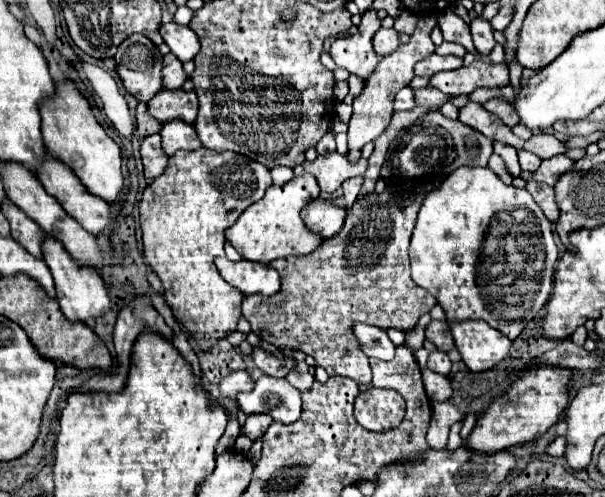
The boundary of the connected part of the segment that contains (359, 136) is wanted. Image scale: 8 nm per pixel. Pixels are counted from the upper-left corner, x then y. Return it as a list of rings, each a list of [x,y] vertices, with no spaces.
[[[422,16],[418,20],[418,28],[414,30],[414,34],[410,36],[410,42],[408,44],[400,44],[392,54],[386,54],[380,58],[376,70],[370,74],[370,78],[366,80],[366,86],[362,90],[360,96],[354,98],[352,102],[352,108],[354,108],[354,114],[350,118],[350,124],[348,124],[348,148],[350,148],[350,156],[352,160],[358,160],[360,158],[360,148],[372,140],[376,140],[388,126],[390,118],[392,118],[392,112],[394,112],[394,94],[408,86],[410,80],[414,78],[414,64],[416,60],[422,60],[424,56],[432,54],[434,52],[434,42],[430,40],[430,30],[436,26],[436,18],[434,16]]]

